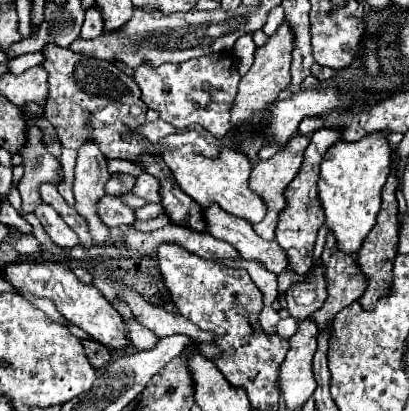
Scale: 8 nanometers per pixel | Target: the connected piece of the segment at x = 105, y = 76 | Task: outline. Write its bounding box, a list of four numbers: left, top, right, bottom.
[42,43,204,231]

